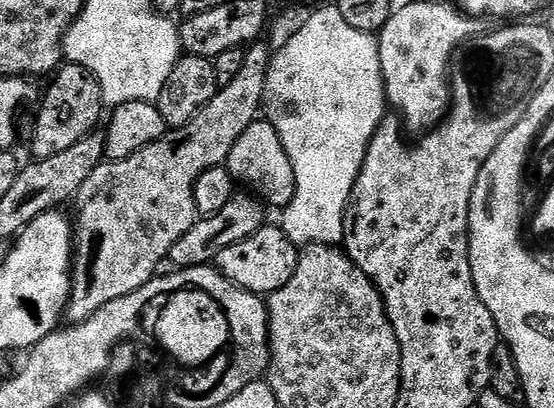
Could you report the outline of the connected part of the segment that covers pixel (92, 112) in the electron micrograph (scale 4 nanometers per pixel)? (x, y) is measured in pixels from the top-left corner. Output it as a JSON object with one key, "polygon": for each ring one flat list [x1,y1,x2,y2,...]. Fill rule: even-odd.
{"polygon":[[65,62,51,76,50,82,52,84,49,85,48,91,46,87,38,103,41,111,36,115,36,128,32,131,32,159,54,157,70,149,70,145,78,145,78,141,82,141,99,128,96,127,99,123,101,126,102,116,106,111,104,98,100,95,100,82,85,67]]}

